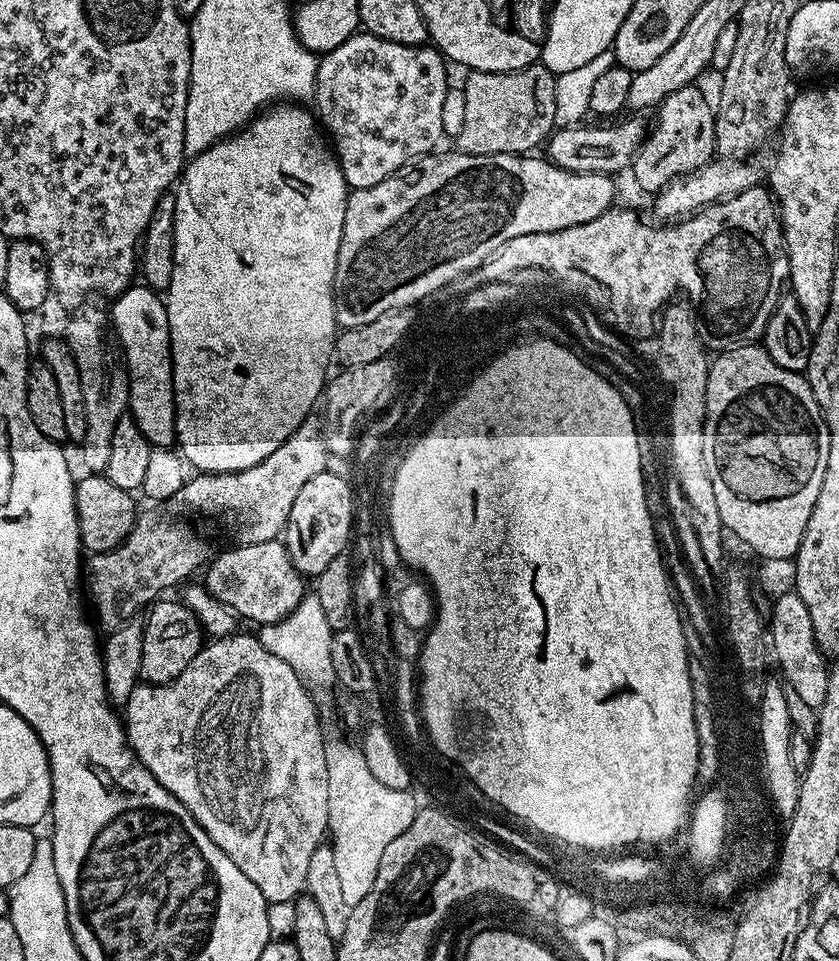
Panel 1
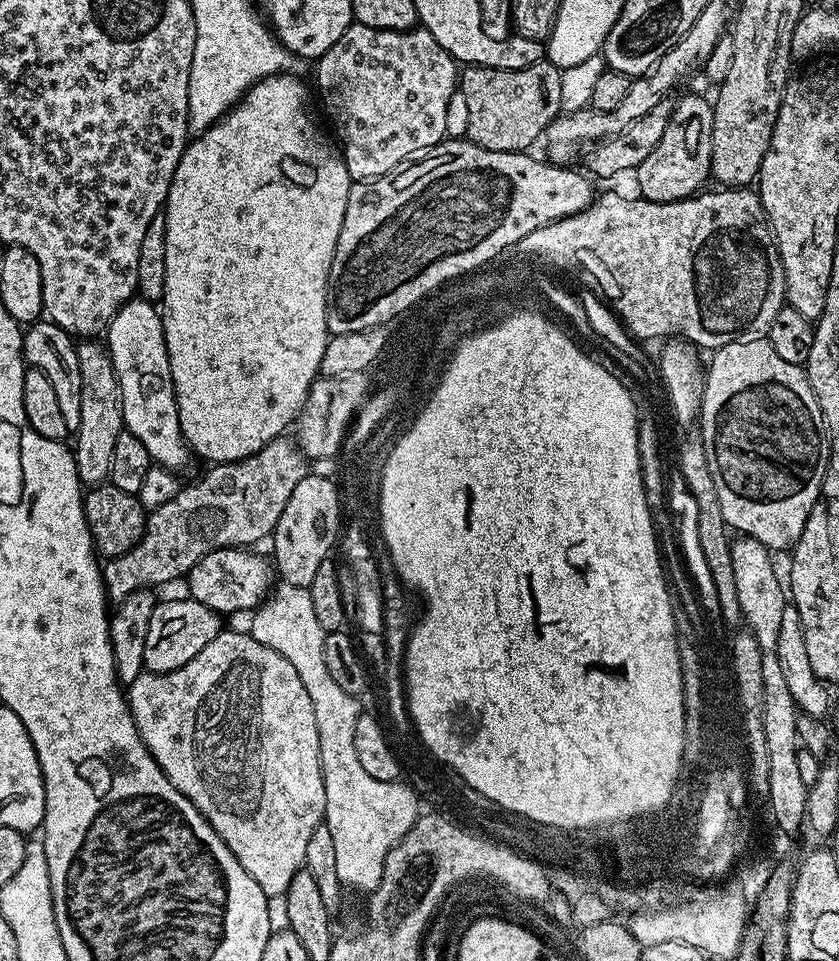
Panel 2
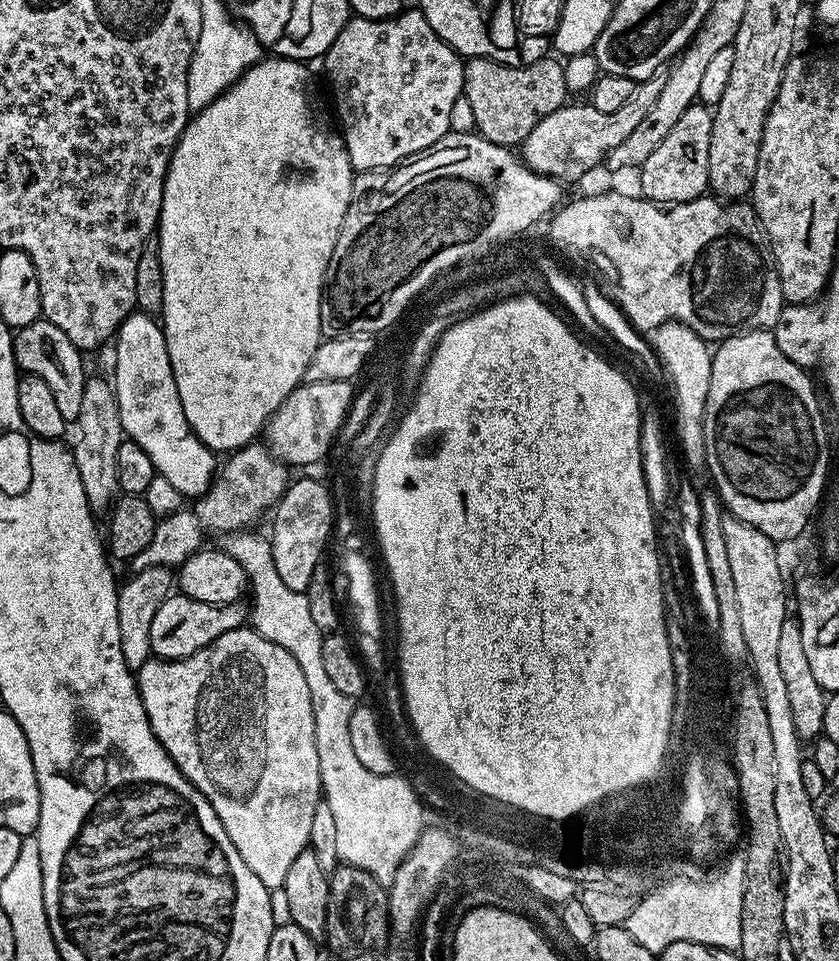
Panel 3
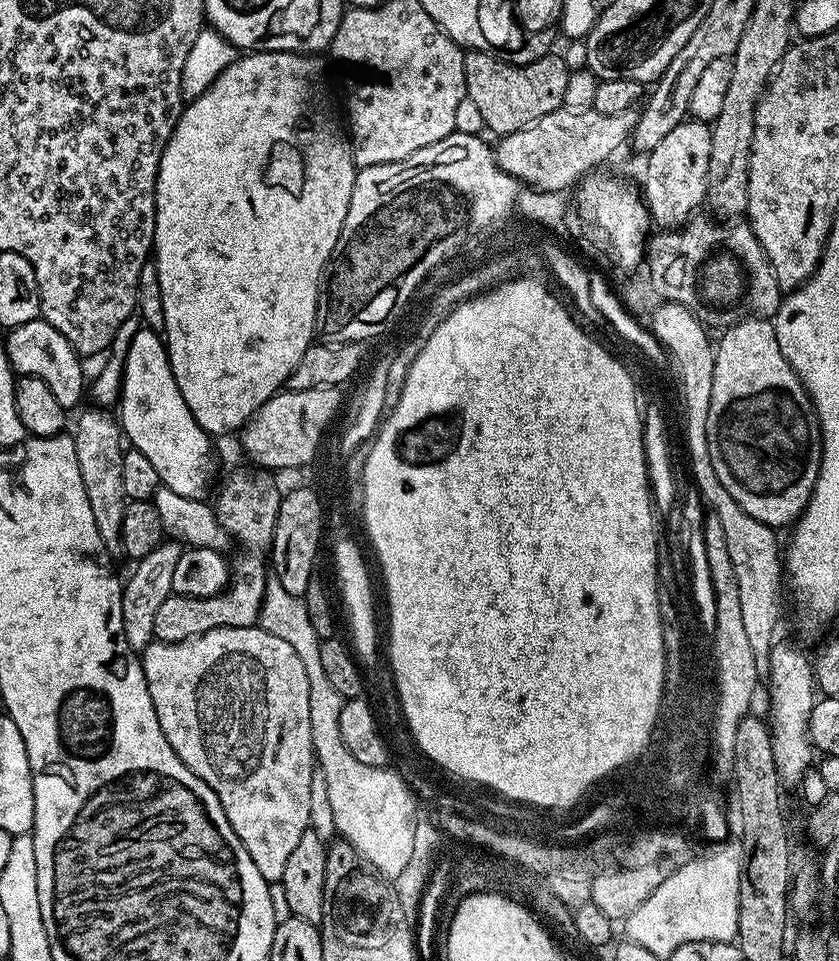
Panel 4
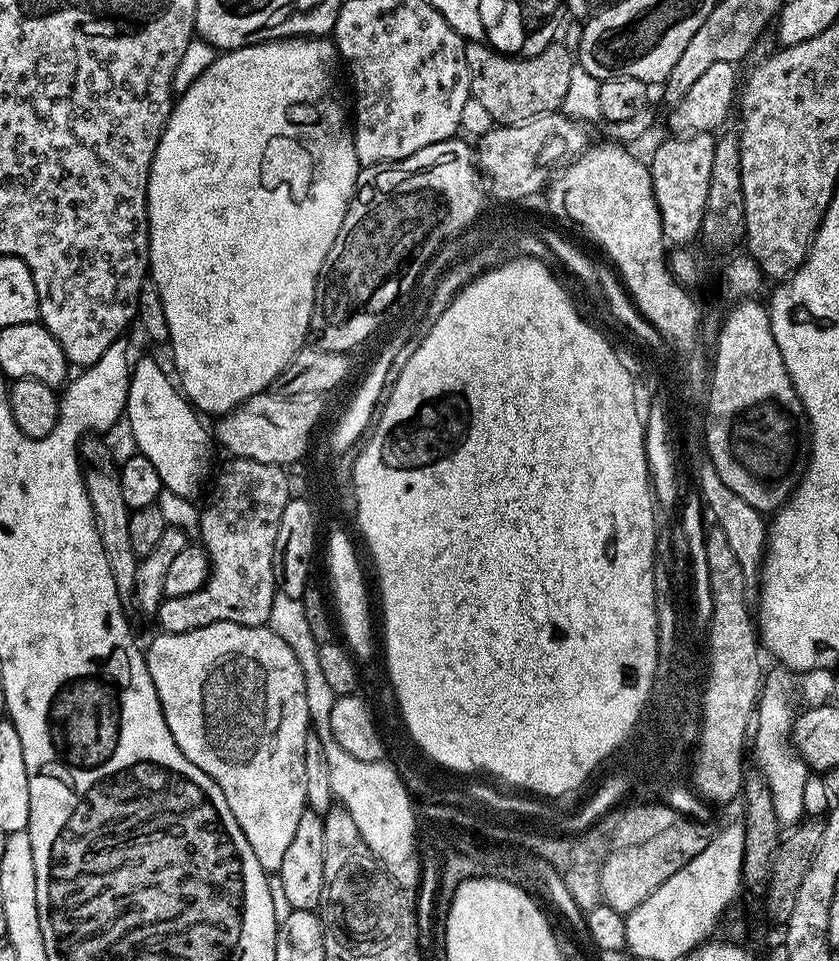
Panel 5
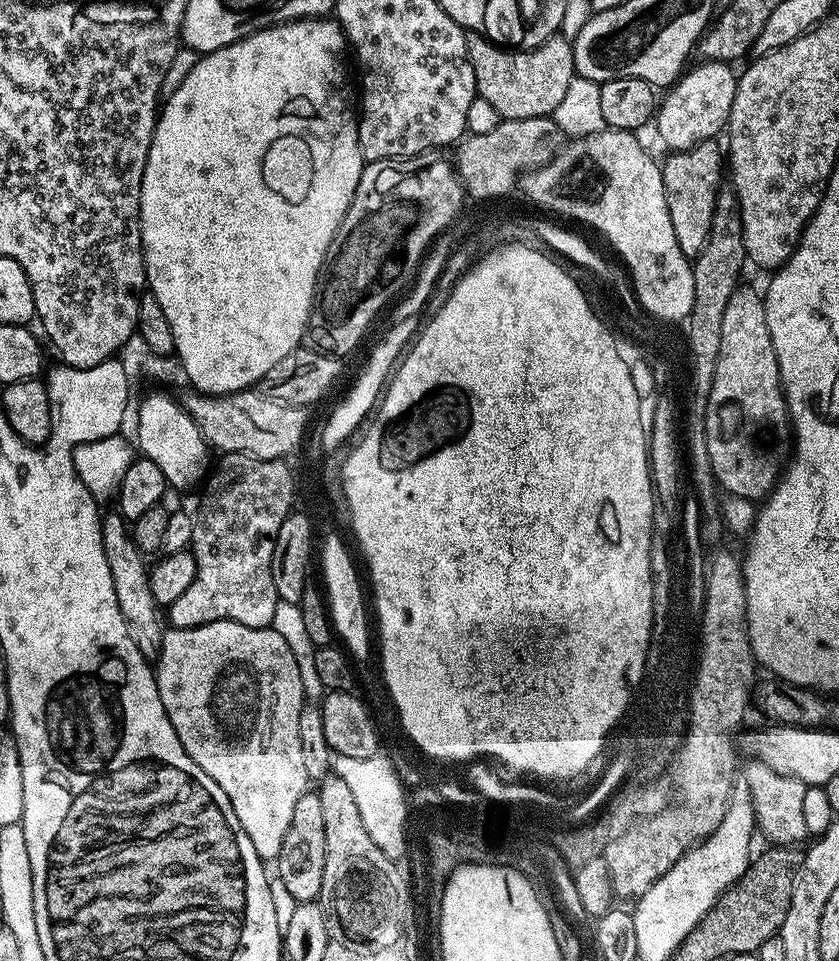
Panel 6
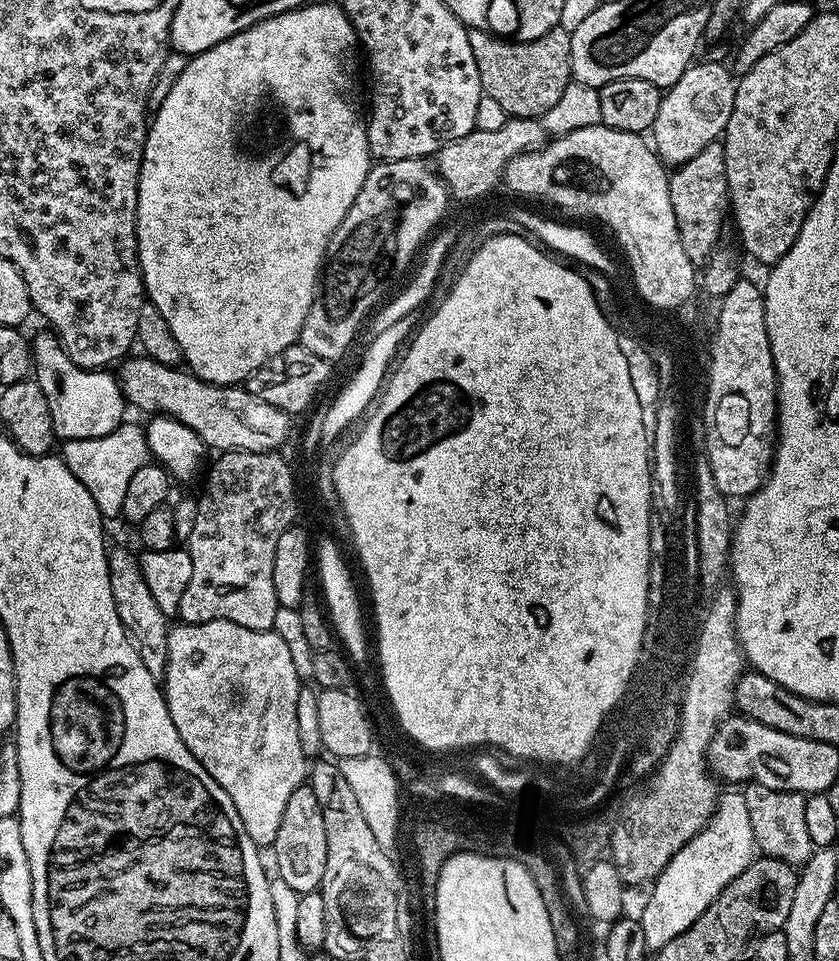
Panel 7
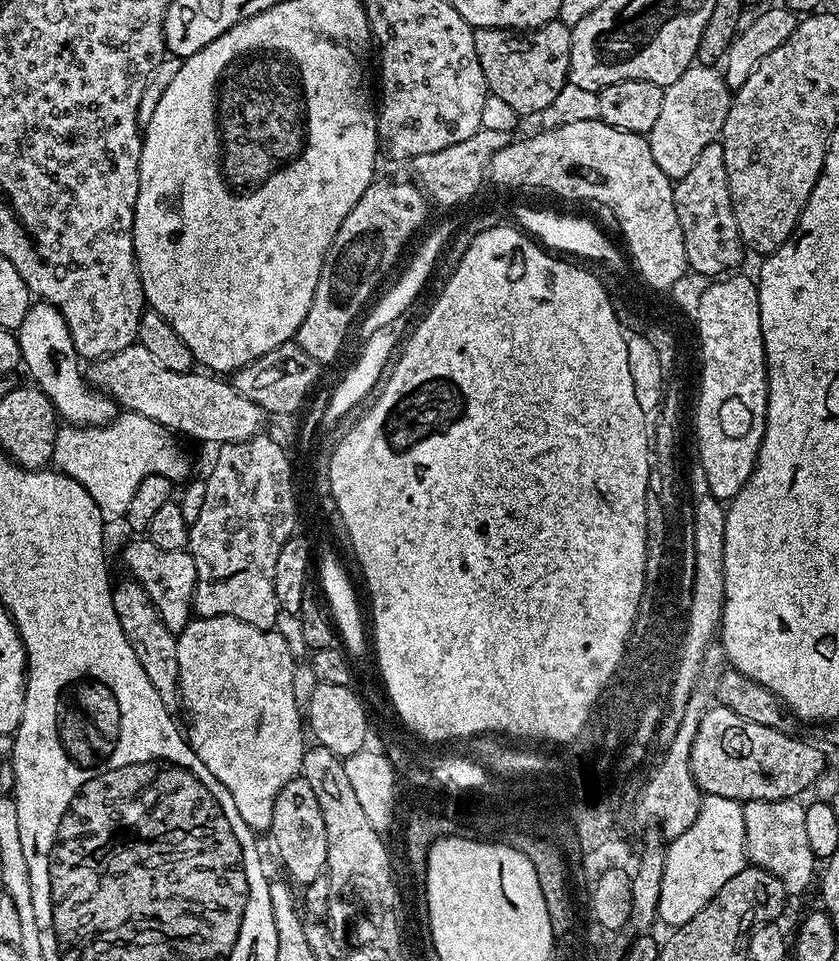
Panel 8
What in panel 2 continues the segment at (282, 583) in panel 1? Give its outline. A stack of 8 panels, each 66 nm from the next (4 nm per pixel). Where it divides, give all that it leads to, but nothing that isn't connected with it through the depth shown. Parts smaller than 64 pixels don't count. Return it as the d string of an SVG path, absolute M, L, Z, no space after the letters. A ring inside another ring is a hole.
M219 548L206 554L188 572L187 595L221 614L244 611L247 613L249 610L259 608L269 599L270 589L274 584L274 568L269 561L267 564L262 557L255 556L252 552L255 551L243 548Z

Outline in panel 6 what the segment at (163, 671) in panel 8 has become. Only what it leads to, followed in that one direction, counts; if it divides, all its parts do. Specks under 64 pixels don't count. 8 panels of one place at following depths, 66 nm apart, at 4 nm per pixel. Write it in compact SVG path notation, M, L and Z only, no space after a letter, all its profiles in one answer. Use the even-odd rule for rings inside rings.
M111 511L103 513L100 529L106 566L110 566L110 574L114 578L114 595L118 598L118 610L122 610L126 630L130 638L134 638L134 646L138 646L143 656L155 658L160 655L162 638L166 631L166 616L150 590L148 581L150 568L147 563L144 565L145 553L140 552L132 540L129 521L125 520L119 511Z

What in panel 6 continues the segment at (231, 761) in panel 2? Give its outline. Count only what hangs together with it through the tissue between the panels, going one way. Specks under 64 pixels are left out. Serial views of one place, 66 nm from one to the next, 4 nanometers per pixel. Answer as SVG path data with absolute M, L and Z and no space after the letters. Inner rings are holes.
M219 620L193 628L169 627L162 638L160 655L155 657L154 671L156 673L156 685L158 686L158 698L162 698L162 706L166 710L166 718L170 718L170 726L174 726L174 734L178 734L178 742L190 754L218 786L230 798L230 806L234 806L234 814L238 814L238 822L242 822L242 830L246 830L246 838L250 838L254 850L265 862L275 861L282 850L282 838L286 838L286 830L290 830L290 817L294 815L294 806L302 794L309 791L310 781L306 774L305 763L302 762L301 739L298 738L298 722L306 705L306 697L302 690L302 674L298 674L298 662L294 662L294 654L290 654L290 646L286 646L285 640L275 630L270 628L251 628L242 626L242 622L230 622Z

